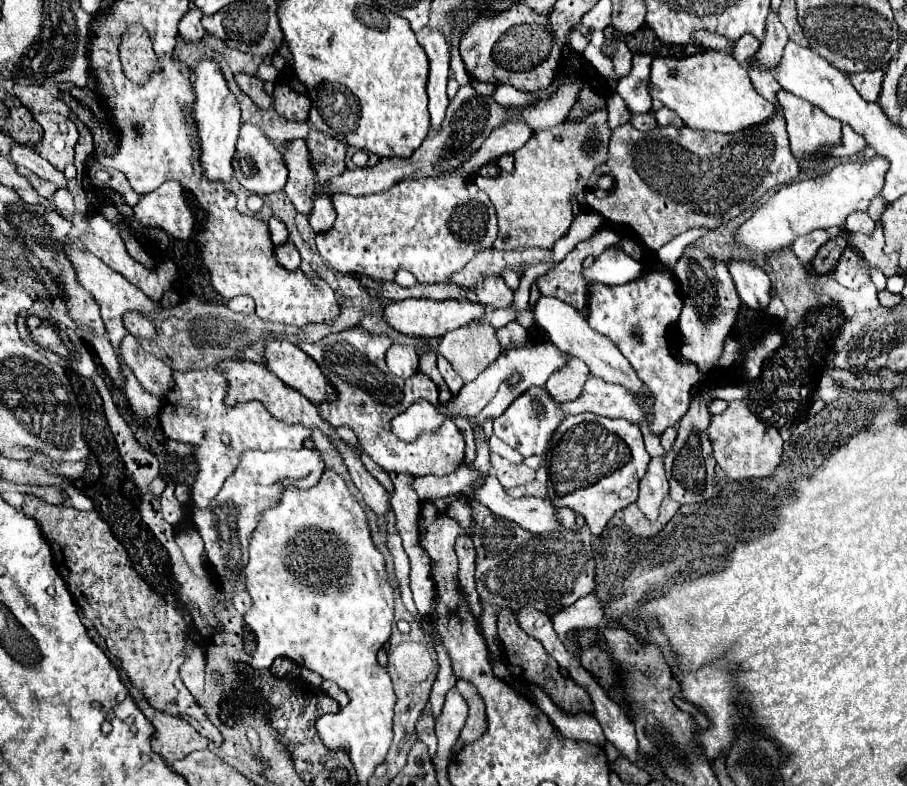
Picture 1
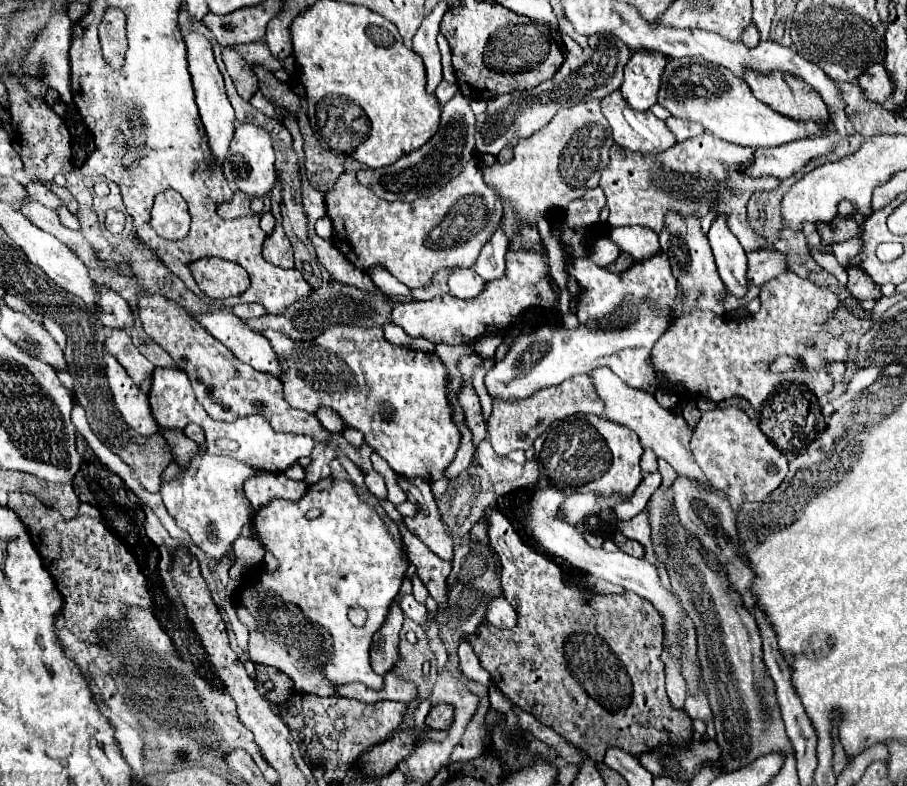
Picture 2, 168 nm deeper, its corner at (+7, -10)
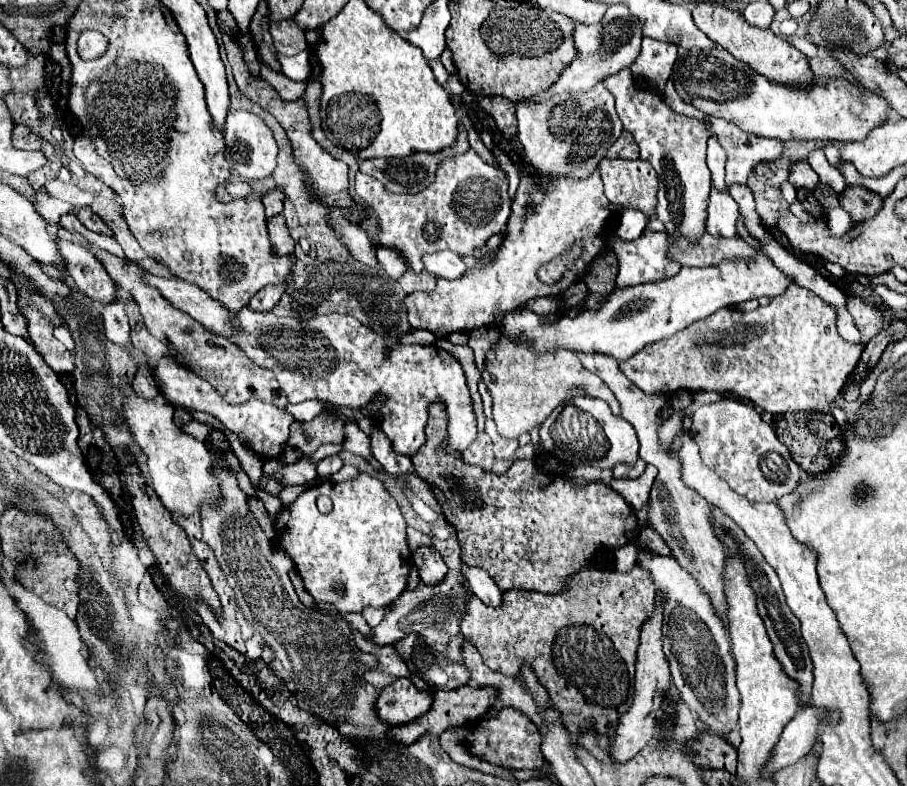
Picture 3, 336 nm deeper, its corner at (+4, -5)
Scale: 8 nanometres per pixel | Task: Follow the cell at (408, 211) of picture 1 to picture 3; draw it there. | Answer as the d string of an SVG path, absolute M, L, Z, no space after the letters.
M469 149L461 157L447 159L441 165L443 167L437 169L437 179L423 193L417 195L417 199L419 199L417 203L413 201L415 195L397 195L397 193L387 191L377 179L373 179L369 175L363 175L359 171L355 175L355 191L361 197L361 201L369 209L373 209L373 213L377 215L377 223L379 223L377 235L369 237L369 241L377 247L381 245L381 247L399 251L403 255L407 267L411 267L413 273L423 271L423 255L425 253L449 249L457 255L473 255L473 251L483 247L491 235L497 235L505 229L509 213L511 213L511 201L507 195L507 175L503 169L487 165L473 149Z

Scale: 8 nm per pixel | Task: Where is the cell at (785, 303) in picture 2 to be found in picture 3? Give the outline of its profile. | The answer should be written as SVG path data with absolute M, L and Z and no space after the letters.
M791 283L785 293L773 297L767 307L759 307L749 313L737 309L719 309L717 313L695 321L689 329L675 333L669 339L657 341L635 353L629 361L623 361L619 367L645 393L663 393L673 391L717 391L721 395L733 393L753 401L757 407L769 413L787 413L787 411L829 411L833 399L841 393L847 377L855 371L863 343L845 341L835 327L835 309L817 297L813 291Z

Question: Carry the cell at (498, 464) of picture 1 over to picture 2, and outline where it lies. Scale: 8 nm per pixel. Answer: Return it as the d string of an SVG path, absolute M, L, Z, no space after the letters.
M482 440L482 442L478 444L476 454L478 454L480 464L482 464L484 470L488 472L492 484L496 484L496 482L500 482L500 480L516 480L516 478L522 474L522 466L516 464L516 462L512 462L512 460L508 460L506 456L498 456L498 454L492 450L492 446L490 446L488 440Z

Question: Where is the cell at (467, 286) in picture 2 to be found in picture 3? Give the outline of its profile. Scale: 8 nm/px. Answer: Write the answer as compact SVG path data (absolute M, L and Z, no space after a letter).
M439 251L433 255L425 255L425 269L443 279L459 279L465 275L467 265L457 253Z

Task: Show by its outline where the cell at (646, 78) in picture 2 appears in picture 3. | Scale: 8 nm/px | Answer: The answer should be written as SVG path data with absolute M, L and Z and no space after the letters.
M643 37L641 53L631 65L631 73L635 79L645 79L653 87L657 87L659 93L663 93L675 59L677 59L677 45Z

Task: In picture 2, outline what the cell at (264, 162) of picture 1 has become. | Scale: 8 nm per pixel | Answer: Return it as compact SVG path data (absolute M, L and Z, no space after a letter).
M238 122L234 128L234 138L228 148L228 156L222 162L224 176L230 182L232 188L238 188L246 192L248 196L264 196L268 194L276 184L276 172L274 172L274 148L272 138L266 130L260 130L260 126L254 126L250 122Z

